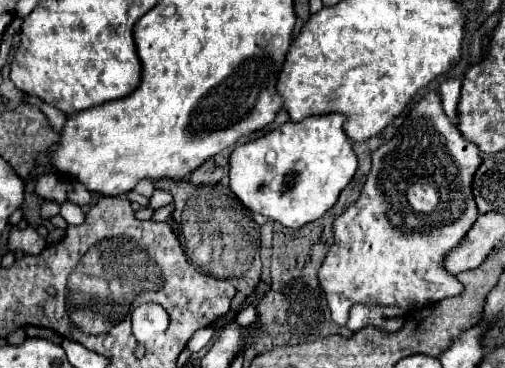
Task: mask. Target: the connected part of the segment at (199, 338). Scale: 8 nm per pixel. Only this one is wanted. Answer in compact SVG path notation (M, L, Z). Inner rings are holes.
M204 328L204 330L200 330L200 332L194 334L194 338L190 340L188 350L192 350L192 352L202 350L202 348L212 340L212 336L214 336L214 330L212 330L212 328Z

